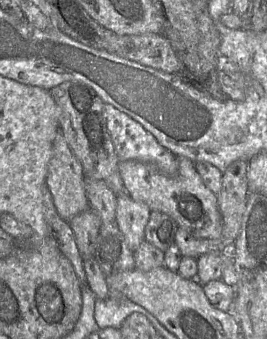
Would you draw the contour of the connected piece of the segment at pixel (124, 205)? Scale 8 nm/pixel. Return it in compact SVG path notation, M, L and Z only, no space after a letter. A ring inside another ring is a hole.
M127 192L116 195L116 222L131 251L145 240L145 227L151 210L132 199Z

